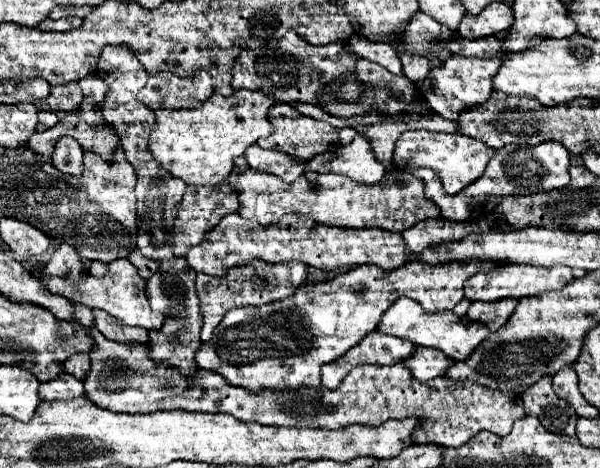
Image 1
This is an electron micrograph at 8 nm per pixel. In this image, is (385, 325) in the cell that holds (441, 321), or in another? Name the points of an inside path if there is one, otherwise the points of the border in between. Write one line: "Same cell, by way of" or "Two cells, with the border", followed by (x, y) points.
Same cell, by way of (410, 318)

